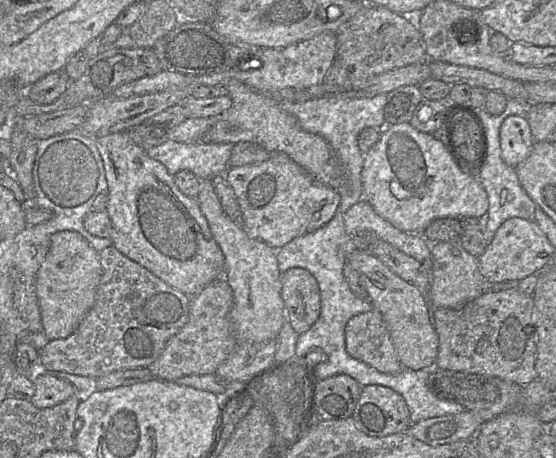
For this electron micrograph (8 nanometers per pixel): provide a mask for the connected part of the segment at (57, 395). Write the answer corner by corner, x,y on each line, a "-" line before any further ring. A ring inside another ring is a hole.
51,374
40,375
32,381
35,393
29,401
39,409
54,407
75,395
74,386
69,381

